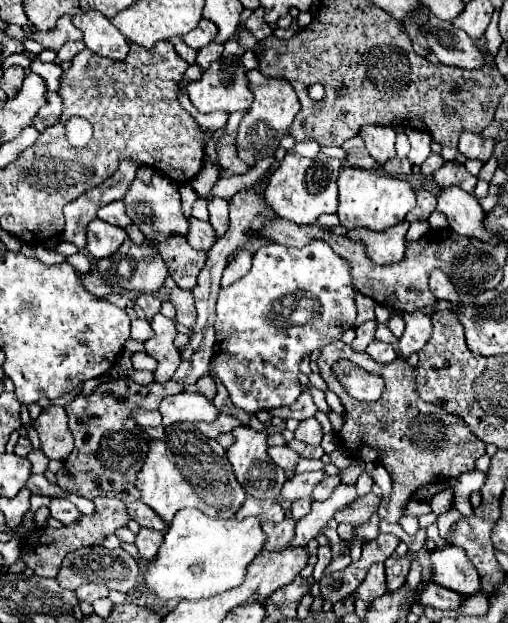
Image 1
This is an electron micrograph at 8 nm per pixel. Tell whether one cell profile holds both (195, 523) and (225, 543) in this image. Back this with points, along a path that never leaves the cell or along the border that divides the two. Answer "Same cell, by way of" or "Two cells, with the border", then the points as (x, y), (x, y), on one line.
Same cell, by way of (210, 537)

